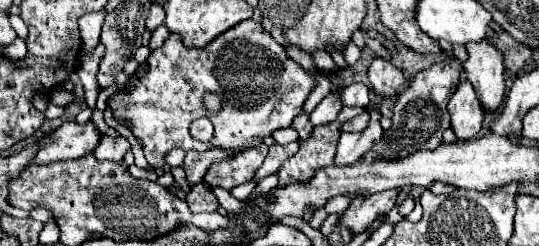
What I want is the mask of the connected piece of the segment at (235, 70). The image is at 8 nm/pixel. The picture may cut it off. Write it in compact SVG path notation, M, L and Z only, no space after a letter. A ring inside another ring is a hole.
M254 19L238 23L202 49L186 47L182 37L172 33L160 49L148 55L146 67L144 79L134 79L128 91L114 93L106 105L112 109L114 121L128 127L140 141L146 161L154 169L166 165L166 155L172 149L224 149L240 153L256 147L264 137L270 137L272 131L290 127L314 87L314 77L292 61L286 49L278 45L272 35L266 35L262 25ZM206 93L220 97L222 107L218 113L204 109L202 101ZM204 115L214 125L214 137L208 143L200 143L188 133L190 123Z

